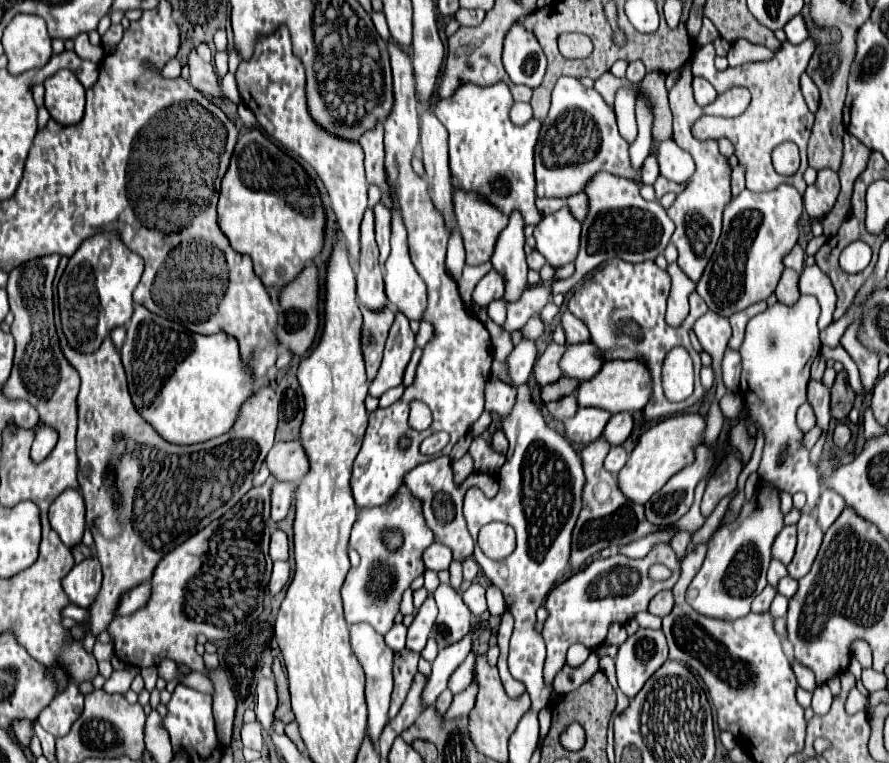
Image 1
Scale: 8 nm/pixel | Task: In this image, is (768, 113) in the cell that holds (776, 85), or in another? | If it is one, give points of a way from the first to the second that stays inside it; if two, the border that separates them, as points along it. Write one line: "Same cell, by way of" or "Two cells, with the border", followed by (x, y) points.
Same cell, by way of (780, 100)

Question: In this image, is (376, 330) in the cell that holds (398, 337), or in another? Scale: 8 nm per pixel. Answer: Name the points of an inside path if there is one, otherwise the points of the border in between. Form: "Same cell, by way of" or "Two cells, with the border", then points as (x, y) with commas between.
Two cells, with the border (369, 383), (371, 383), (375, 379), (375, 376), (379, 371), (384, 356), (385, 344), (389, 332)

